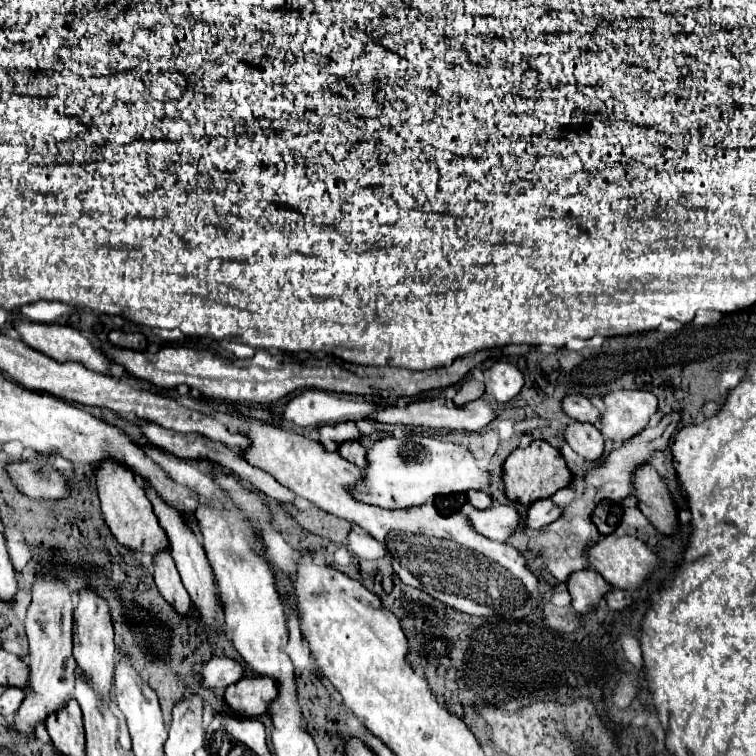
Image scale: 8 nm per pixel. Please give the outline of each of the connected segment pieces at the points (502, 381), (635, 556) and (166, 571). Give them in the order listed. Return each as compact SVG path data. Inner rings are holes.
M496 361L492 367L484 371L484 383L486 383L486 393L494 395L498 403L508 403L520 393L524 377L516 365L508 361Z
M630 535L604 537L602 541L598 541L596 545L586 549L586 559L588 559L588 565L596 573L600 573L606 583L610 583L612 587L618 587L618 589L628 589L628 591L638 589L642 585L644 577L648 575L648 571L652 567L656 567L656 563L658 563L656 553L650 551L640 539L630 537Z
M158 553L154 557L154 581L160 595L176 609L176 613L182 617L190 617L192 613L190 595L180 581L180 575L176 571L176 565L170 553Z

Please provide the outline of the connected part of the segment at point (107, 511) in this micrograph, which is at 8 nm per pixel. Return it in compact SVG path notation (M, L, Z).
M102 461L94 469L100 501L102 501L102 515L106 525L110 527L116 541L130 551L136 553L158 553L158 549L170 551L170 545L166 541L166 531L160 527L158 517L154 517L154 507L150 505L150 499L146 497L146 491L140 483L136 483L132 471L120 463L114 461Z

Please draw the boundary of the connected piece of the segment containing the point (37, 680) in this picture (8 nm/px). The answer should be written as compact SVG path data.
M38 581L32 589L32 603L26 613L26 635L30 641L28 653L28 683L24 687L24 701L14 715L12 729L22 737L32 737L38 723L44 723L50 713L56 713L74 697L74 669L72 657L72 597L64 583Z

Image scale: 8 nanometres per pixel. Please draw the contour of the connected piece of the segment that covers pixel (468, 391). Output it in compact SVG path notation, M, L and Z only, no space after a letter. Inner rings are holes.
M468 379L458 387L454 403L464 405L464 403L470 403L470 401L476 401L476 399L482 397L482 393L484 393L484 383L480 383L476 379Z

